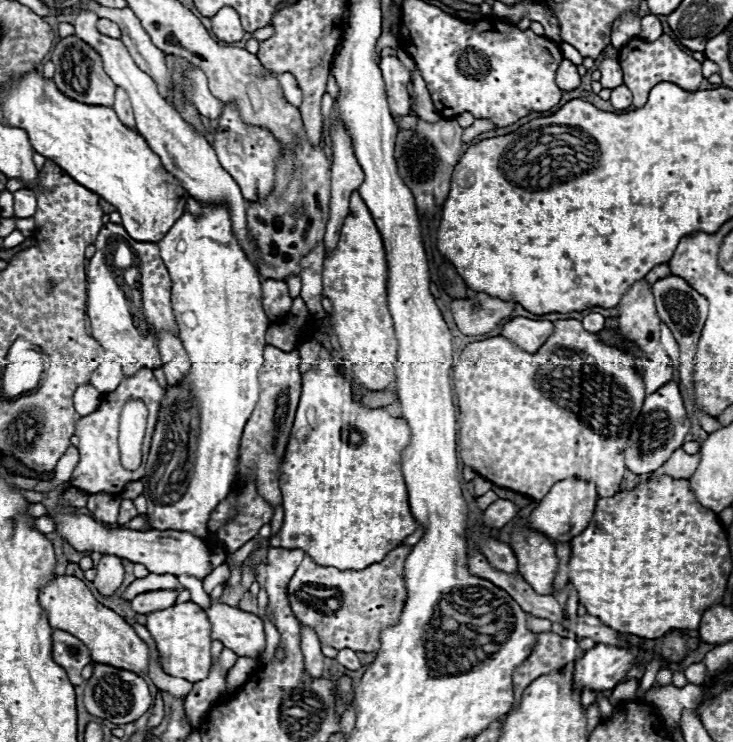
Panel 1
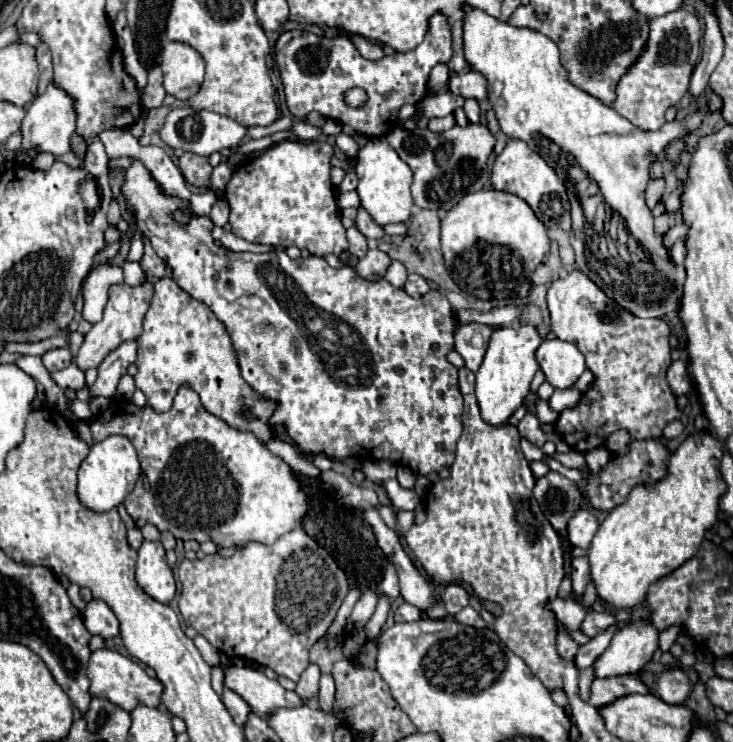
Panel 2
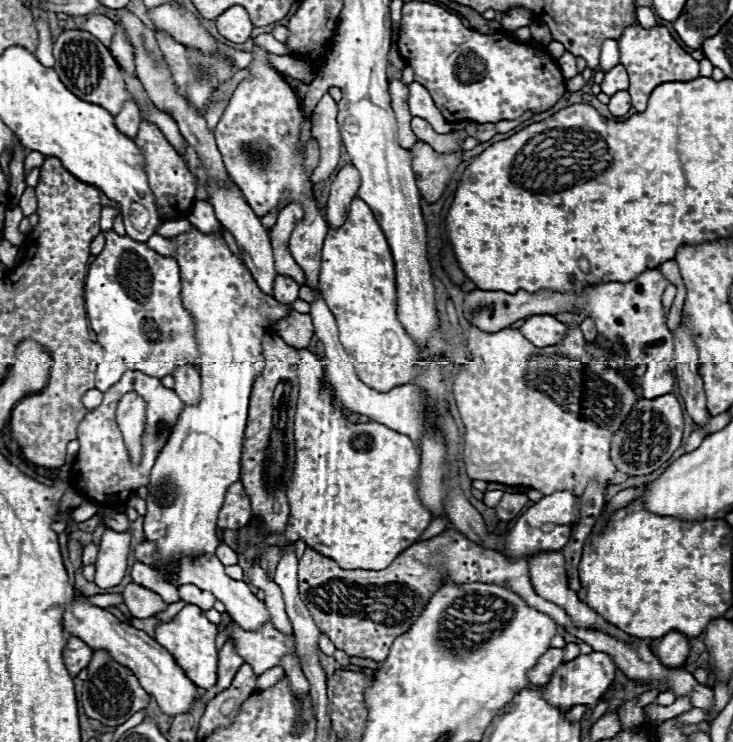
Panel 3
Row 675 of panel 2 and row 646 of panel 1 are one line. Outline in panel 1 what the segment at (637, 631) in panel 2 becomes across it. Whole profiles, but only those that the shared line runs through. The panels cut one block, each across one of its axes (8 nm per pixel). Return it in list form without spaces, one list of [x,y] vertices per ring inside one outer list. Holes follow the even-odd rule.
[[[594,646],[576,660],[574,686],[578,690],[610,690],[622,682],[634,666],[636,654],[624,646]]]

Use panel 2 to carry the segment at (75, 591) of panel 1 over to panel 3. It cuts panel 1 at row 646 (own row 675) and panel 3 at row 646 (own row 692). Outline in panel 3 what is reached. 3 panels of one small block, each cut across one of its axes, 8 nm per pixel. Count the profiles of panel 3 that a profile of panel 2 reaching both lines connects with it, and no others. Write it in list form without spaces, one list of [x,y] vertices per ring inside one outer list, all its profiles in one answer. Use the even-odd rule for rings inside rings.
[[[78,598],[74,604],[68,606],[66,614],[64,614],[64,628],[66,632],[70,632],[72,636],[82,638],[90,648],[94,650],[106,650],[110,652],[110,656],[128,666],[136,678],[140,680],[142,688],[158,702],[160,710],[168,716],[178,716],[178,714],[188,714],[192,704],[196,700],[200,700],[200,690],[198,686],[176,666],[174,658],[168,654],[168,650],[164,650],[154,638],[150,638],[146,632],[136,630],[124,622],[120,622],[114,614],[106,612],[104,608],[92,606],[88,602],[84,602],[82,598]]]

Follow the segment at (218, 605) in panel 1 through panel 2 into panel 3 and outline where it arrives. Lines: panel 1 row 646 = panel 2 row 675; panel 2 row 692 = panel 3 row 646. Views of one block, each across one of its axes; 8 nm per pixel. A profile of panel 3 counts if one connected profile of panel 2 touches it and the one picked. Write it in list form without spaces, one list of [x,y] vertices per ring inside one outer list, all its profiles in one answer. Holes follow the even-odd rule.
[[[234,624],[234,626],[236,628],[230,638],[236,642],[238,654],[254,668],[254,672],[258,676],[274,666],[280,666],[280,660],[288,654],[296,656],[296,660],[298,660],[294,636],[286,636],[270,624],[266,624],[264,628],[256,630],[256,632],[242,630],[238,624]]]

